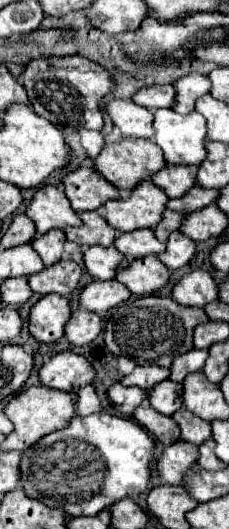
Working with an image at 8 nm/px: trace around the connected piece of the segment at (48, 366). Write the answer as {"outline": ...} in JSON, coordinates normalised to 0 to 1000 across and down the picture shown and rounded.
{"outline":[[[271,664],[227,671],[210,686],[192,686],[166,701],[175,724],[227,735],[271,735],[297,743],[332,743],[349,732],[384,728],[410,716],[402,690],[314,664]]]}

